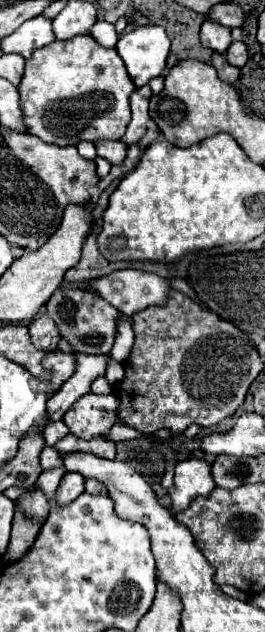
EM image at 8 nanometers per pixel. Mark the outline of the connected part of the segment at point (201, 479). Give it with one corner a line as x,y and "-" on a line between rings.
185,459
179,461
175,465
175,479
173,479
173,487
163,489
163,495
169,497
171,501
171,511
183,511
187,509
187,505
203,495
211,495
211,491
215,489
215,481
211,477
211,465
205,459

